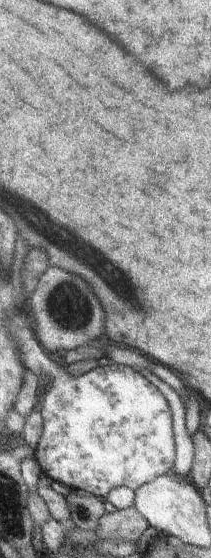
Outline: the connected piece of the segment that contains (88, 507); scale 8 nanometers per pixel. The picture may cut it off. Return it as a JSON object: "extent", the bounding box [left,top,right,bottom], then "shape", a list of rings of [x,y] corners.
{"extent":[68,492,107,532],"shape":[[[73,492],[68,500],[73,509],[72,519],[77,527],[86,532],[98,530],[101,518],[107,513],[105,499],[93,494],[77,496]]]}

